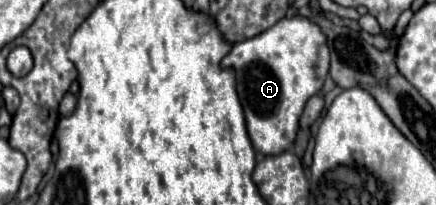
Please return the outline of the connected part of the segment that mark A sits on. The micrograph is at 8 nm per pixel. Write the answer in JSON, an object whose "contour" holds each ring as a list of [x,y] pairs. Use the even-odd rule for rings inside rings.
{"contour":[[[303,16],[283,18],[259,36],[237,42],[221,64],[235,68],[237,92],[253,148],[265,156],[293,148],[303,108],[321,90],[329,72],[329,48],[321,28]]]}

